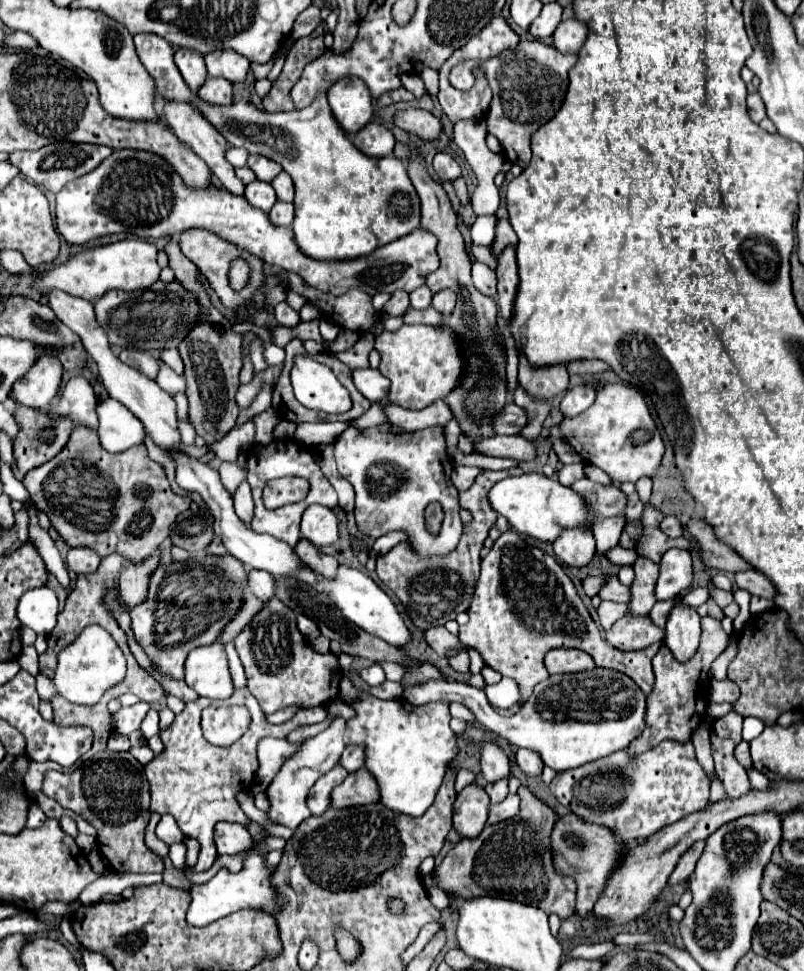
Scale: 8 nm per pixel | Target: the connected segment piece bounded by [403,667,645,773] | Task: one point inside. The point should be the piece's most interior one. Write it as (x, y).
(569, 720)

